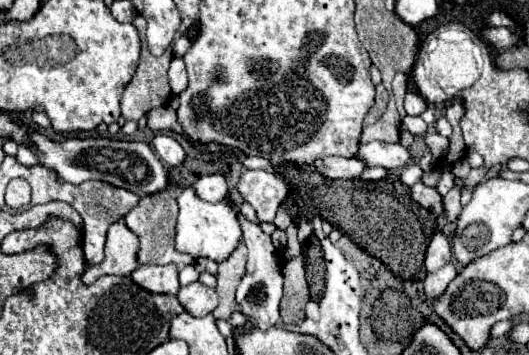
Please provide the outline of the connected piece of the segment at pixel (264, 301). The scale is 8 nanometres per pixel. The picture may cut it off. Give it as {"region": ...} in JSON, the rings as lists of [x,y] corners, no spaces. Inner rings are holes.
{"region":[[[236,215],[240,219],[242,227],[242,239],[244,245],[248,247],[248,265],[246,265],[246,275],[242,283],[236,289],[236,301],[240,305],[240,311],[258,327],[258,329],[268,329],[278,323],[278,303],[282,299],[282,271],[280,271],[280,257],[276,247],[272,247],[270,235],[266,235],[258,223],[248,221],[244,215]]]}

